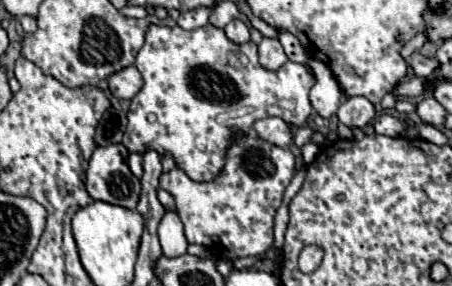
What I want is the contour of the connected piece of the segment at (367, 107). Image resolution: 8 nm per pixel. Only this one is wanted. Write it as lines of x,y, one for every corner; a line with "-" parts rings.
363,96
348,97
337,111
339,122
349,128
363,128
373,121
375,115
374,105

